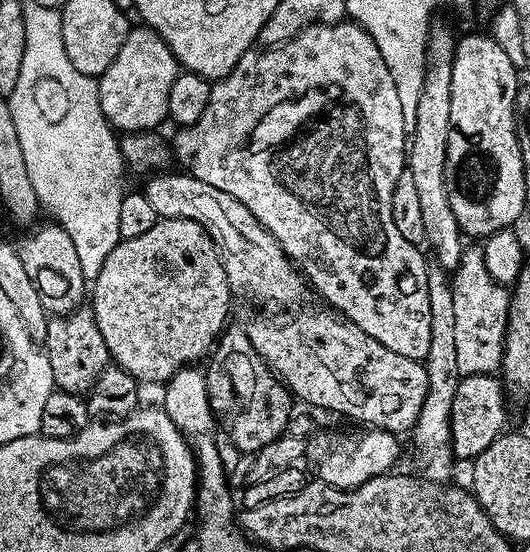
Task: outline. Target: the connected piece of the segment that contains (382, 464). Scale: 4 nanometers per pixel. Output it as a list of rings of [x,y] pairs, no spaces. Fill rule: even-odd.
[[[380,428],[357,430],[361,432],[317,432],[307,444],[307,460],[317,467],[316,479],[322,484],[330,484],[336,488],[357,488],[376,476],[384,476],[397,460],[398,437],[391,432],[382,432]]]

